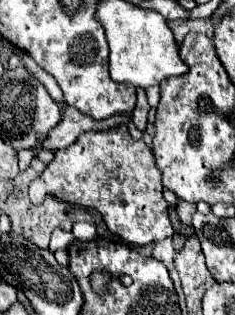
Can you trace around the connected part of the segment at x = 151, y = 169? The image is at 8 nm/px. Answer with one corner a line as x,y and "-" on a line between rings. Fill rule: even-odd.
124,124
110,130
84,132
78,142
58,150
46,170
30,182
30,202
42,204
48,192
58,200
98,210
106,226
126,242
144,246
172,238
174,234
168,218
168,202
162,196
162,174
154,154
144,142
134,140

